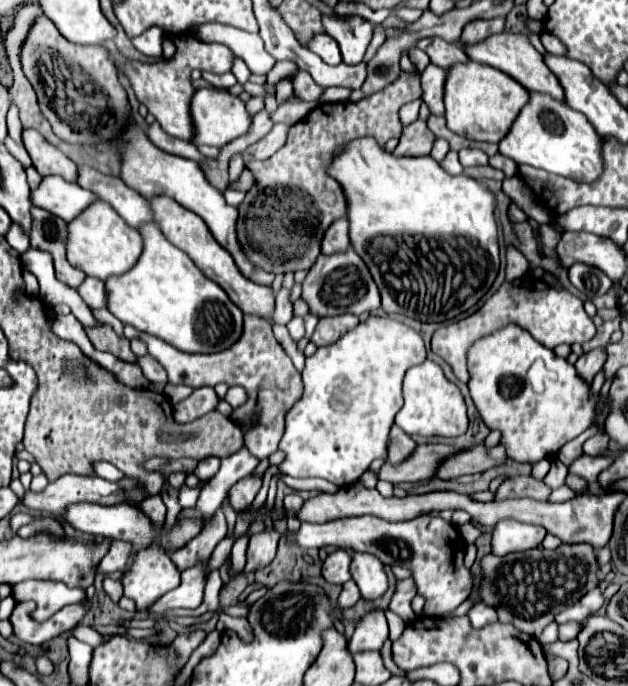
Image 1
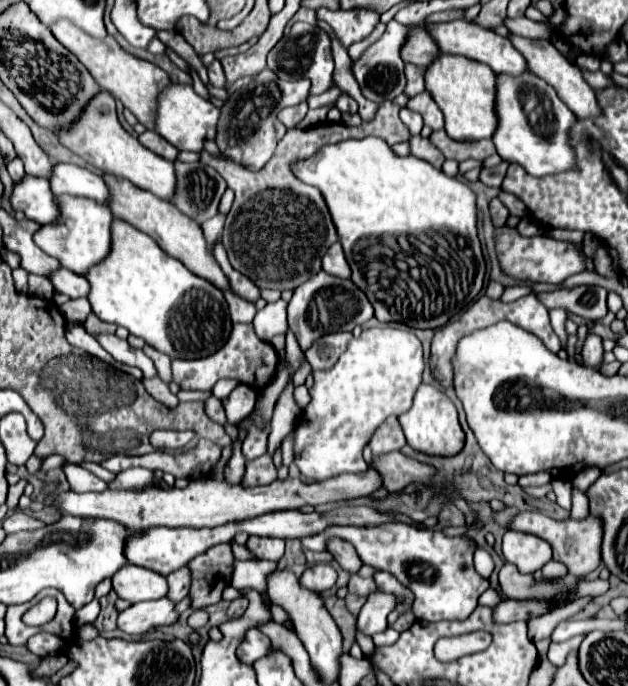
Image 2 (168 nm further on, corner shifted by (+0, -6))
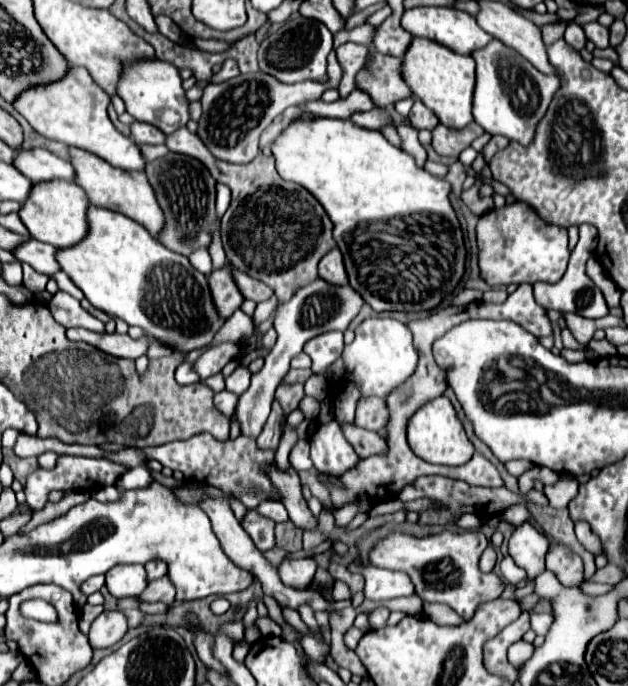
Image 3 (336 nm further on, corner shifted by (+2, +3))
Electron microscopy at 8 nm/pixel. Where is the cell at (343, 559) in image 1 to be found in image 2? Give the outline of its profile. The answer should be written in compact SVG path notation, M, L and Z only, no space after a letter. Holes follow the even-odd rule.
M327 563L313 565L301 575L299 581L303 587L307 587L311 591L329 591L337 581L337 571Z

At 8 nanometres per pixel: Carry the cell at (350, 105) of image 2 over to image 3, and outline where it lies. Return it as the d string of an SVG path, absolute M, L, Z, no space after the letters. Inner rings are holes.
M373 108L369 112L357 112L351 116L351 122L355 122L357 126L361 128L367 128L367 130L383 130L385 124L393 124L391 116L387 114L387 110L383 108Z

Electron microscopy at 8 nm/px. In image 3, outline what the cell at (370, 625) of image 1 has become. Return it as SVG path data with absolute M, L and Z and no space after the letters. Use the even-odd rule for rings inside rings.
M363 566L361 574L365 576L365 598L369 600L389 600L415 594L415 588L405 572Z

